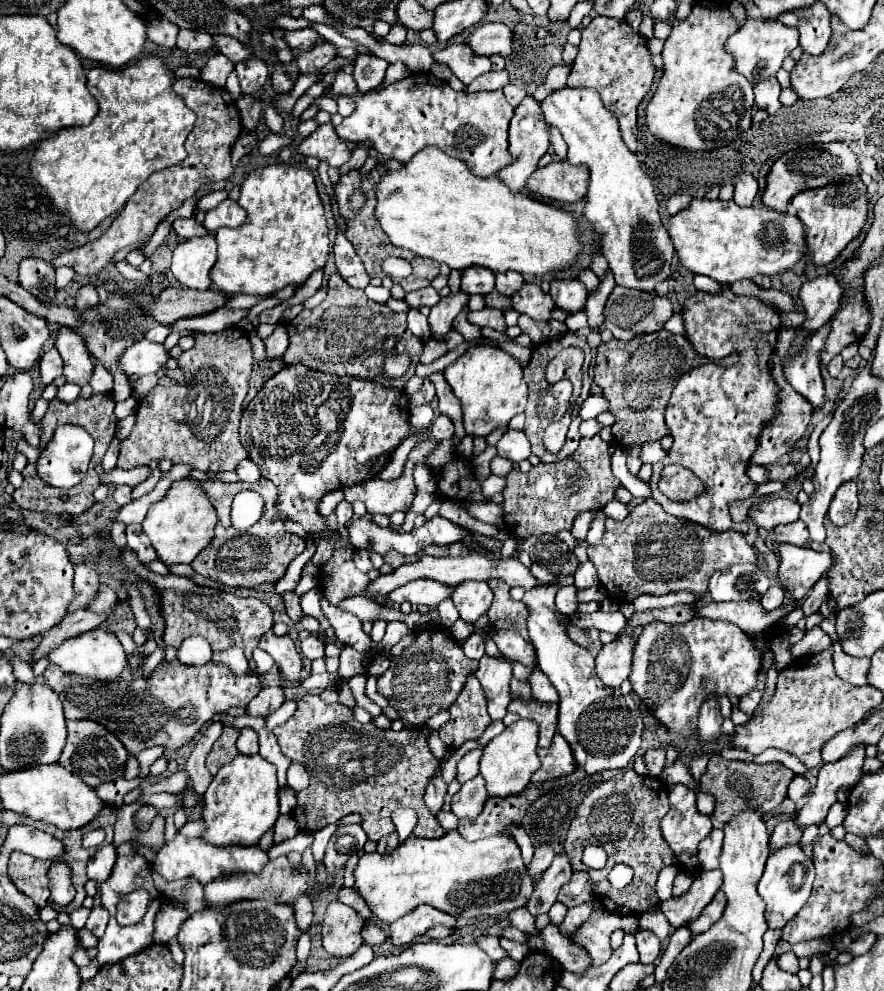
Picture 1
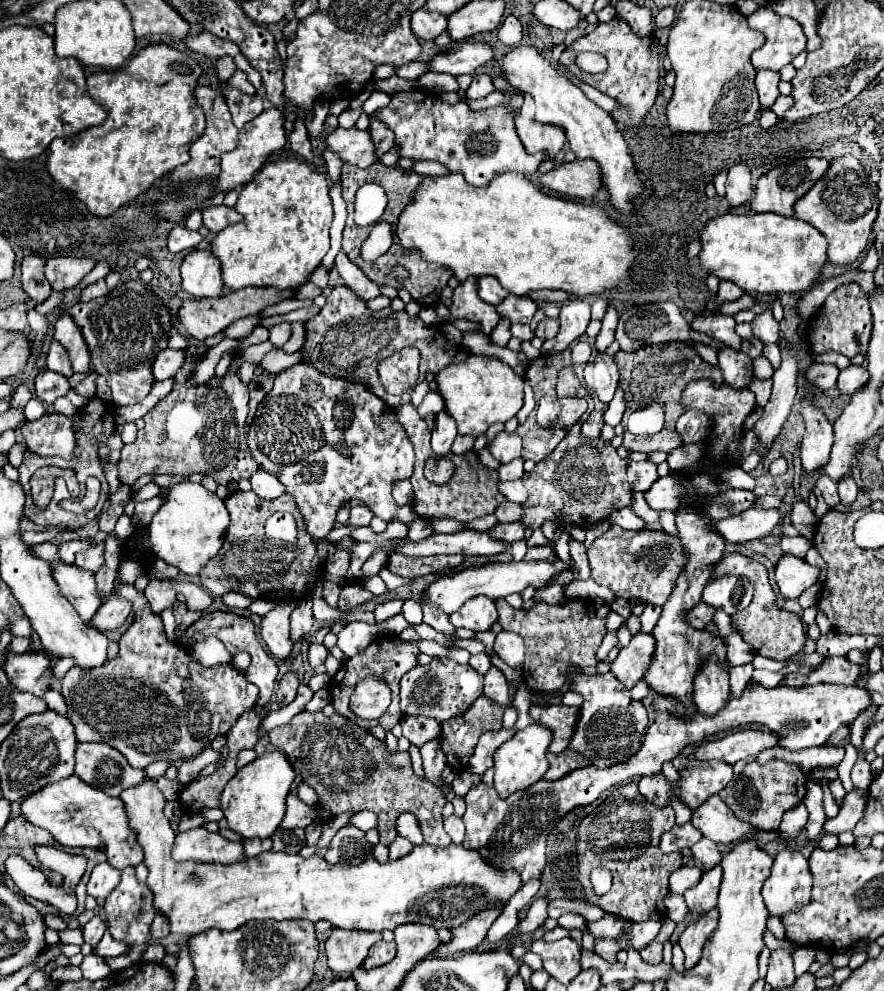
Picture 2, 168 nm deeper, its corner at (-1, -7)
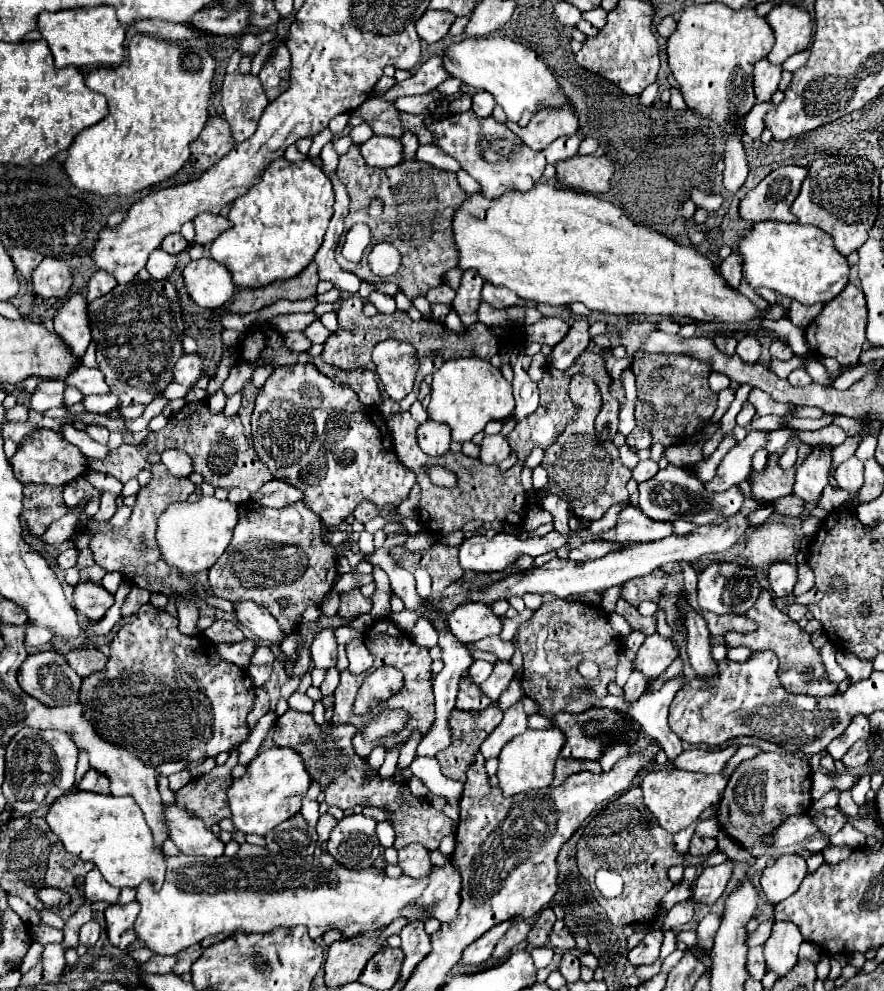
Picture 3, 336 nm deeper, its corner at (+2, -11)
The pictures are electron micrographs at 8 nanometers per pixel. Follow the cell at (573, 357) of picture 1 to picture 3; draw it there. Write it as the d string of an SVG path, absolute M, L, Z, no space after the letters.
M575 374L569 382L569 398L579 406L579 412L573 422L567 424L555 444L545 450L541 466L547 470L549 484L543 488L543 492L567 500L577 518L593 522L603 518L611 506L629 502L625 484L631 478L631 470L623 466L619 450L611 440L599 440L595 436L593 420L601 410L601 394L593 380L583 374Z

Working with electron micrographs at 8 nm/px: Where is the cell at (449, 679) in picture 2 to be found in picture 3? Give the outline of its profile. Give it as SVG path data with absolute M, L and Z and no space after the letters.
M461 678L457 704L455 704L457 710L483 710L483 708L487 708L491 704L493 702L479 690L477 684L473 684L473 680Z

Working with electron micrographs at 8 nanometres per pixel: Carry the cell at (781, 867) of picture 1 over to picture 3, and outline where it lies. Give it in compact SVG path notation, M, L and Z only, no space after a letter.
M785 854L777 858L773 866L767 866L761 876L761 890L769 904L777 904L797 892L801 880L807 874L807 864L797 854Z

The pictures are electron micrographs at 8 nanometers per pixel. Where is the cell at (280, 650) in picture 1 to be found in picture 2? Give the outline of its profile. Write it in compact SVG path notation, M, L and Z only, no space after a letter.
M276 600L276 602L278 608L274 608L262 618L260 634L270 654L286 660L292 656L292 648L294 648L294 644L290 642L290 614L298 602L296 600Z

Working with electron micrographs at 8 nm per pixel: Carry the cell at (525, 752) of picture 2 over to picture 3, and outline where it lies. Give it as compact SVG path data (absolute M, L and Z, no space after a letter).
M557 728L525 730L521 736L515 736L499 754L497 778L499 778L499 788L501 788L503 796L515 796L519 792L549 786L553 780L555 760L557 760L563 744L565 744L565 736Z

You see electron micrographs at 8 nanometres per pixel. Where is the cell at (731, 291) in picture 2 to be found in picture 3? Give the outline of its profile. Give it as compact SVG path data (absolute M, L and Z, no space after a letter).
M733 252L729 258L725 258L719 266L719 272L731 288L739 288L739 284L741 284L741 258L739 258L739 254Z

